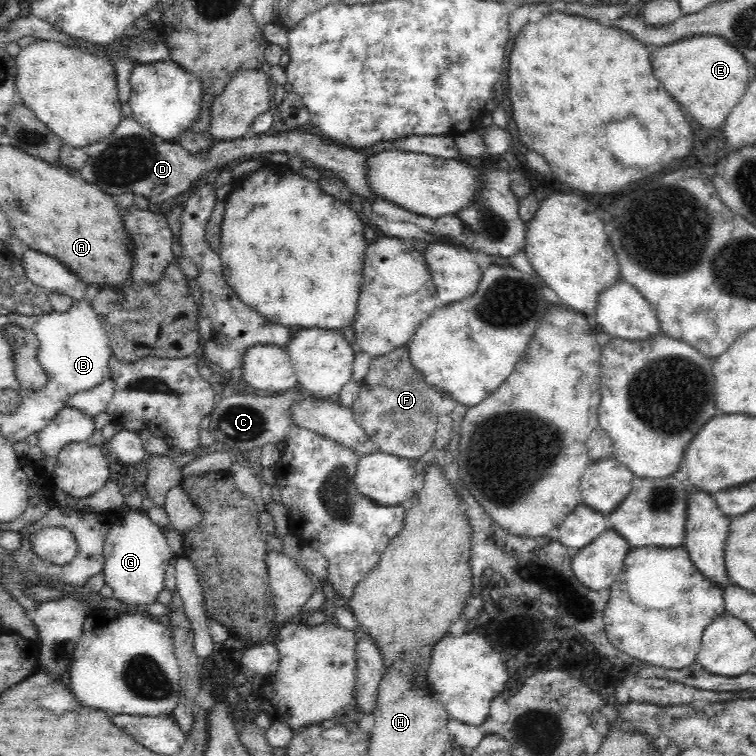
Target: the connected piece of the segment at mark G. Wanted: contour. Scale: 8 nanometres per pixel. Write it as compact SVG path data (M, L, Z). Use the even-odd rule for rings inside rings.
M128 509L113 516L114 523L107 534L104 546L105 584L112 588L113 598L130 606L150 606L165 589L164 573L175 555L167 544L167 538L148 519L143 511Z

